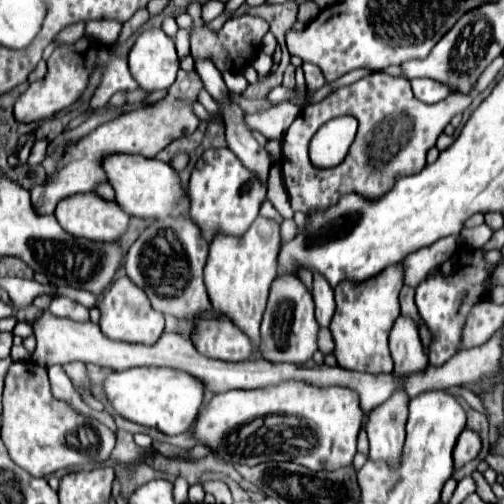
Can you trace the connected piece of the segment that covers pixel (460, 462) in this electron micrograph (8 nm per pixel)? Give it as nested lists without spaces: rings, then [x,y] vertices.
[[[464,430],[454,446],[454,468],[460,470],[464,464],[474,460],[480,452],[480,436],[472,430]]]

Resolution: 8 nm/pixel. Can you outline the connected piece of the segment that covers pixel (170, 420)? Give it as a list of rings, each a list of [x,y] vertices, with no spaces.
[[[128,368],[112,372],[104,382],[104,390],[120,416],[164,434],[186,432],[194,424],[204,400],[204,384],[192,374],[174,368]]]

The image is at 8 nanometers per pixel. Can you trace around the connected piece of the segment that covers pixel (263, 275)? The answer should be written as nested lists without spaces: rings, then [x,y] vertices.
[[[258,216],[250,230],[240,236],[218,234],[210,244],[210,256],[204,268],[204,284],[214,312],[230,318],[246,336],[254,348],[260,346],[260,322],[266,308],[270,284],[278,276],[276,256],[280,250],[280,226],[274,220]]]

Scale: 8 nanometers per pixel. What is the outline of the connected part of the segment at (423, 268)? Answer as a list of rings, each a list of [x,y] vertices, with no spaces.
[[[446,236],[426,248],[420,248],[418,252],[410,254],[408,258],[402,260],[406,274],[404,274],[404,282],[408,286],[418,286],[420,280],[426,278],[426,274],[430,272],[430,268],[440,266],[442,262],[446,262],[458,248],[462,246],[460,236]]]

